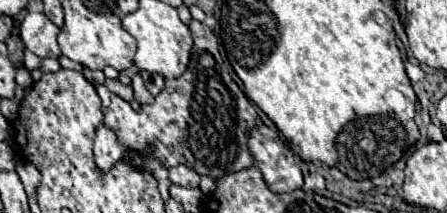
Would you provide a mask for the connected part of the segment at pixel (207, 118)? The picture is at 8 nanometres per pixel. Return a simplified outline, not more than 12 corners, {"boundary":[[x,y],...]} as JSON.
{"boundary":[[194,19],[188,69],[138,113],[96,85],[104,125],[166,167],[254,163],[258,115]]}

